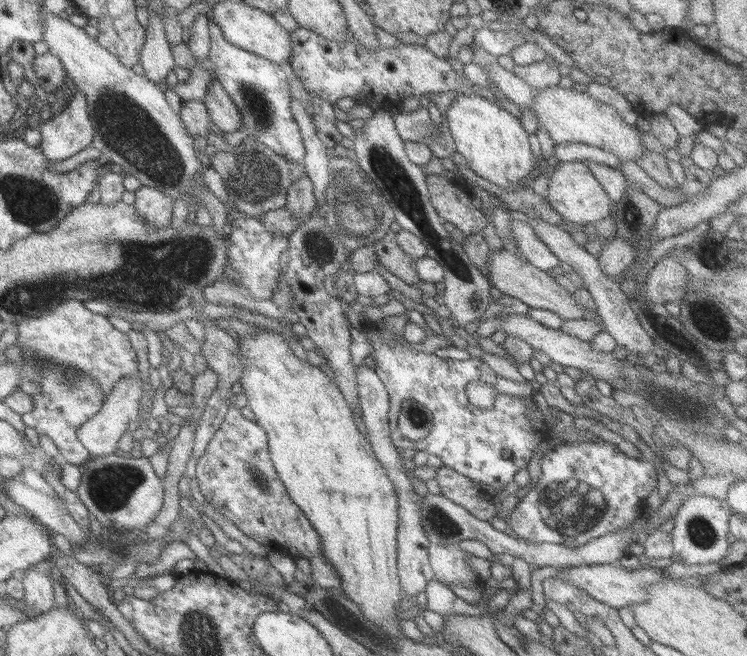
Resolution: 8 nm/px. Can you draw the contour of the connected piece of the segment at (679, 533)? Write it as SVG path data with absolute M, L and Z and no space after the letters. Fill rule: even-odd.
M685 496L673 516L673 528L670 531L673 557L682 557L693 568L695 565L719 562L730 547L727 540L728 518L731 511L724 500L709 496Z

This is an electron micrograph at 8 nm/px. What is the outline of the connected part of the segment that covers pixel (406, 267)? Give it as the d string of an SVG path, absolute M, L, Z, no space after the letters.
M388 231L381 239L374 242L373 246L378 263L387 272L397 276L405 284L416 286L415 284L421 282L415 272L414 260L400 249L391 231Z

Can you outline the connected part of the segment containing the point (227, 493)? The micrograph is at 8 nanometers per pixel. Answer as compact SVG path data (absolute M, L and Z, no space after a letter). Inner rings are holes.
M232 398L228 400L224 421L211 436L202 456L197 459L194 478L205 502L209 503L221 518L229 520L245 536L263 544L267 550L281 551L293 560L311 559L322 554L317 533L310 526L307 518L301 514L301 510L289 500L283 484L272 468L265 432L257 424L241 416L239 410L232 405Z

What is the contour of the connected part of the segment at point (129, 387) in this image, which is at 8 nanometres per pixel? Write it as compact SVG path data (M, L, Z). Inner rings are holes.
M136 370L136 374L130 374L130 376L122 378L122 380L115 384L114 388L111 389L111 392L104 399L97 414L94 414L91 419L84 421L77 428L77 442L87 450L90 459L113 454L117 449L116 444L118 440L126 431L126 426L139 416L142 383L138 375L139 372Z

